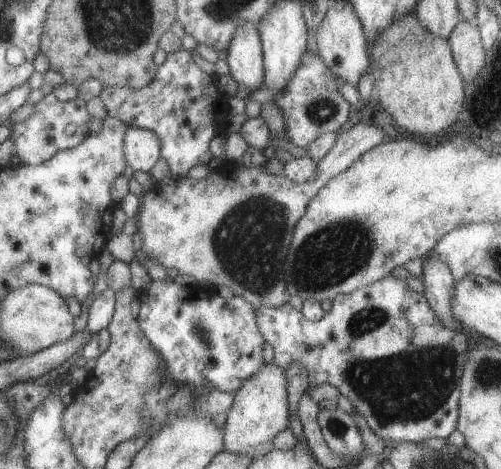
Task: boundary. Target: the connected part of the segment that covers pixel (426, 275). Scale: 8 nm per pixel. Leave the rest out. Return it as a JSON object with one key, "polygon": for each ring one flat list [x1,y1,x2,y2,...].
{"polygon":[[428,254,424,257,422,276,424,293,430,307,437,313,437,317,445,321,448,327,462,329,457,317,452,315,453,291,456,290,456,279,442,258]]}

